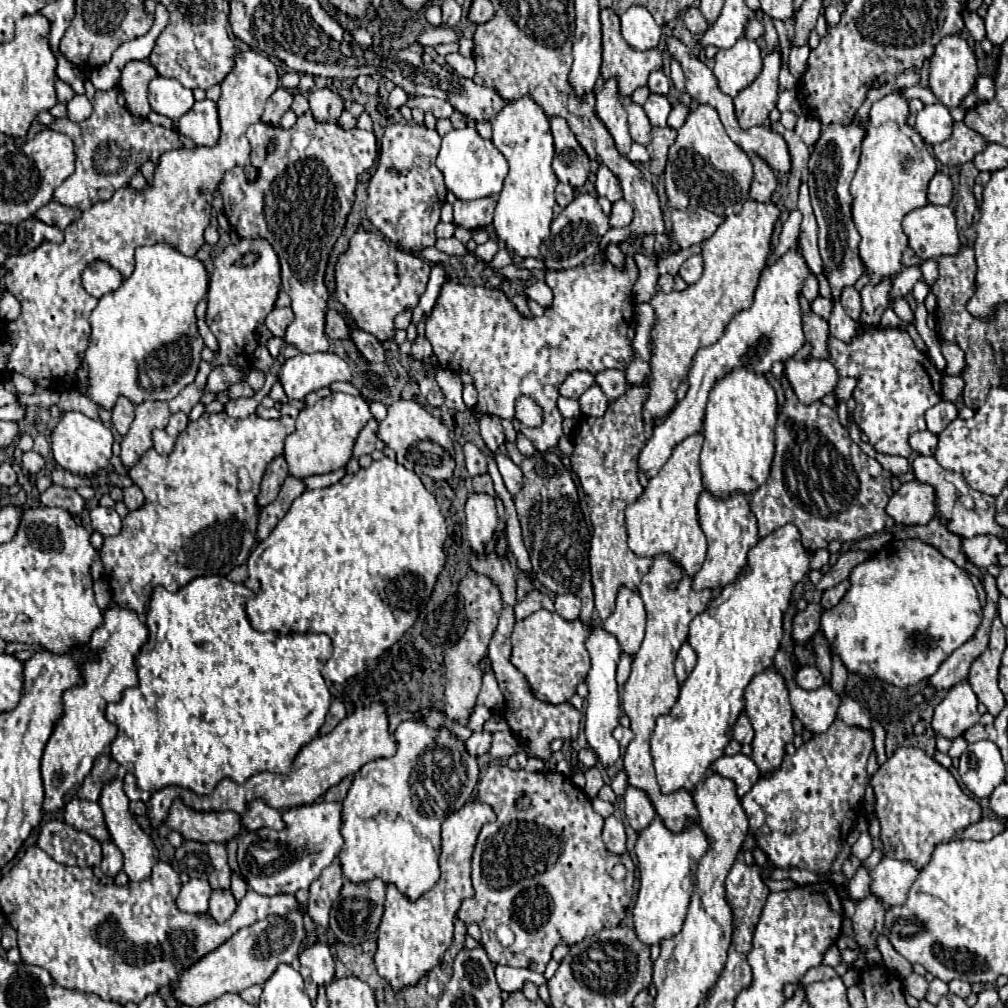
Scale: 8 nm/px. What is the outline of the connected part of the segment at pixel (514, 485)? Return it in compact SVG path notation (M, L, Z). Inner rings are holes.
M496 455L496 463L502 473L506 489L510 491L510 495L516 495L522 489L522 481L524 481L520 467L516 463L512 463L512 459L508 455Z

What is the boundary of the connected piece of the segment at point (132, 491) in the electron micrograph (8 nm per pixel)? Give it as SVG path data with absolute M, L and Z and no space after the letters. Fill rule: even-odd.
M136 485L124 489L124 503L126 503L128 511L140 509L140 507L144 505L144 495L142 495L142 491L140 491Z

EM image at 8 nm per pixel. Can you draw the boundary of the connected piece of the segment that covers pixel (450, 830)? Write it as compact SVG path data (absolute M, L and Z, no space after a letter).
M472 801L442 823L440 879L418 901L408 901L396 891L394 885L388 885L384 915L378 927L378 949L374 955L374 963L378 975L384 977L394 991L400 991L408 985L416 985L428 971L432 971L442 961L442 955L452 943L456 911L464 899L474 897L474 889L470 883L470 859L478 833L482 825L494 819L496 815L490 805Z

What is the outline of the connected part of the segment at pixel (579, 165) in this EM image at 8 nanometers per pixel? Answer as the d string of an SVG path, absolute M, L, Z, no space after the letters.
M562 117L550 119L550 131L554 137L554 161L552 169L558 181L572 187L582 187L590 175L590 159L586 151L576 141L568 123Z

